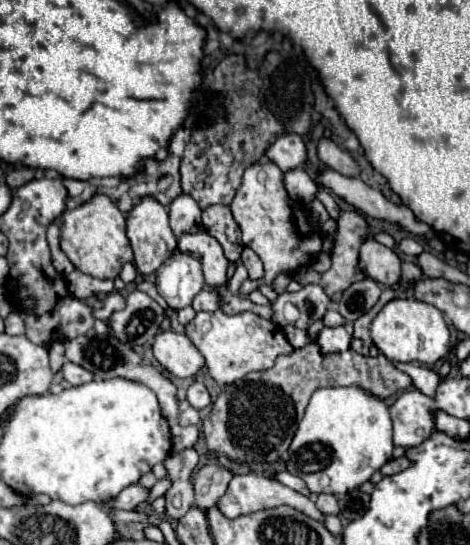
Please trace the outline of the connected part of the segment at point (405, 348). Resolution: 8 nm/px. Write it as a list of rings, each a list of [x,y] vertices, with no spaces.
[[[394,298],[390,300],[372,320],[370,334],[378,350],[394,362],[420,362],[420,364],[436,364],[446,352],[450,344],[450,330],[444,322],[442,312],[426,302],[412,298]]]

